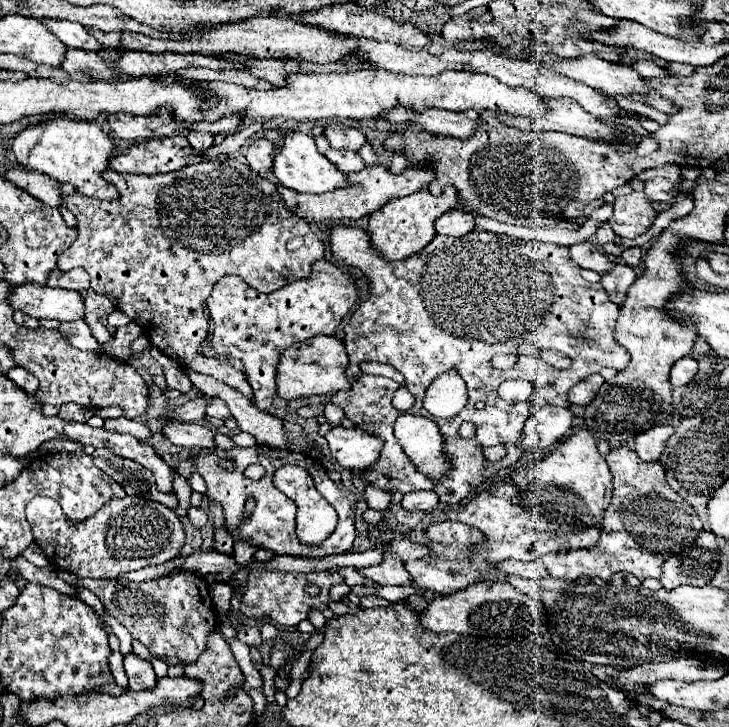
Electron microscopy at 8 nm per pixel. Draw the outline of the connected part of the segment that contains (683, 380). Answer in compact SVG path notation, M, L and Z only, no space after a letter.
M690 356L680 358L672 366L672 372L670 372L670 384L672 384L672 388L682 386L682 384L688 384L694 378L696 370L698 370L698 362L694 358L690 358Z

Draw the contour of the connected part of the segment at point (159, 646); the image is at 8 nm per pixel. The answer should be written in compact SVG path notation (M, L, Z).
M58 572L58 576L70 586L84 586L92 590L104 604L106 612L128 628L134 640L142 642L152 656L172 658L172 664L196 662L196 658L206 650L208 632L216 627L217 618L214 616L208 584L194 572L178 572L146 582L116 580L116 584L112 580L78 578L70 572Z

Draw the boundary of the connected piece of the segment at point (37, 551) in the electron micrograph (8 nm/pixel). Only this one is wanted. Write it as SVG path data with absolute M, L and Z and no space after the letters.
M35 542L30 544L21 555L37 567L46 567L50 564L42 549Z

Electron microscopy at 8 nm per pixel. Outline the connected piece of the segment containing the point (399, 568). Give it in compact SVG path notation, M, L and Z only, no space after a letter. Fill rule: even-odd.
M386 554L382 564L359 569L358 574L382 585L408 586L410 584L410 574L404 570L404 564L396 554Z

